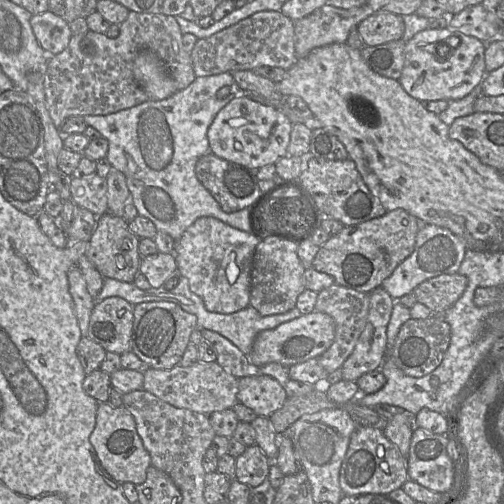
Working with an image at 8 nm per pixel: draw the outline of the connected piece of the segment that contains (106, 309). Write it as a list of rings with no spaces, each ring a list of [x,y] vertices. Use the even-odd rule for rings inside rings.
[[[118,296],[96,301],[86,336],[108,352],[121,355],[130,351],[133,307],[134,305]]]

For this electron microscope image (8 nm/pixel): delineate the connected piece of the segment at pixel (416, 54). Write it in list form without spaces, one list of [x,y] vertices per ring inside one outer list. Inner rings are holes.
[[[450,27],[420,31],[405,43],[404,65],[398,81],[407,94],[421,102],[462,99],[480,85],[486,75],[485,47],[486,43],[478,38]],[[449,38],[457,38],[459,44],[447,59],[439,59],[434,49],[441,42],[449,42]]]

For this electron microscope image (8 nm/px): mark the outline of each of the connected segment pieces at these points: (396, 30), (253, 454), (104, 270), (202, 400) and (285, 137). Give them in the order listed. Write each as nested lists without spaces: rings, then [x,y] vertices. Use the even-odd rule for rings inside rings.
[[[390,12],[370,15],[357,26],[365,46],[377,46],[402,39],[404,29],[403,17]]]
[[[257,445],[248,446],[236,458],[235,479],[249,487],[257,487],[268,478],[269,458]]]
[[[111,213],[97,216],[97,226],[88,241],[86,257],[104,278],[113,278],[123,282],[133,282],[139,272],[141,255],[138,244],[140,238],[136,236],[122,217]]]
[[[196,361],[190,366],[176,365],[171,369],[155,369],[146,367],[139,371],[142,371],[144,377],[142,386],[143,390],[152,393],[164,402],[167,402],[177,408],[185,408],[209,415],[216,411],[232,408],[237,402],[239,402],[237,399],[238,378],[227,373],[216,361]]]
[[[235,97],[215,116],[207,137],[210,151],[216,156],[250,169],[275,164],[287,155],[292,123],[278,109],[248,97]]]

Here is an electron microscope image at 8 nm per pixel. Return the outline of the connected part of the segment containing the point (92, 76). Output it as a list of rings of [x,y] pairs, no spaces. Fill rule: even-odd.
[[[130,11],[127,19],[119,27],[120,34],[116,38],[109,38],[103,33],[91,30],[85,34],[72,34],[68,46],[62,52],[49,55],[44,73],[44,91],[46,108],[57,129],[71,116],[107,115],[147,101],[147,94],[133,75],[134,60],[142,50],[150,50],[160,57],[179,90],[186,88],[195,80],[191,55],[184,49],[183,32],[174,16]]]

